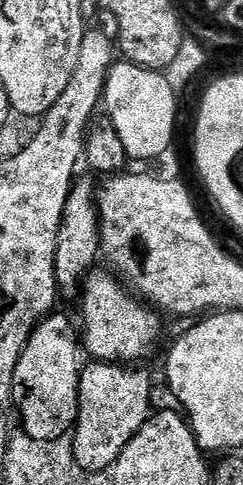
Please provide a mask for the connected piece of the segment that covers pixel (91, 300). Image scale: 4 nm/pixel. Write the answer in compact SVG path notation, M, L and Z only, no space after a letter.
M95 270L90 273L84 279L81 285L81 301L83 300L83 328L81 324L81 340L85 345L85 352L87 352L89 357L94 358L96 361L107 361L113 364L124 364L124 365L134 365L136 362L143 362L143 359L146 358L147 355L150 354L151 351L154 350L155 347L159 344L159 339L164 338L165 336L165 324L164 321L161 322L160 313L156 311L156 309L148 306L140 297L132 294L110 271L104 270L104 272L99 272L100 270Z

